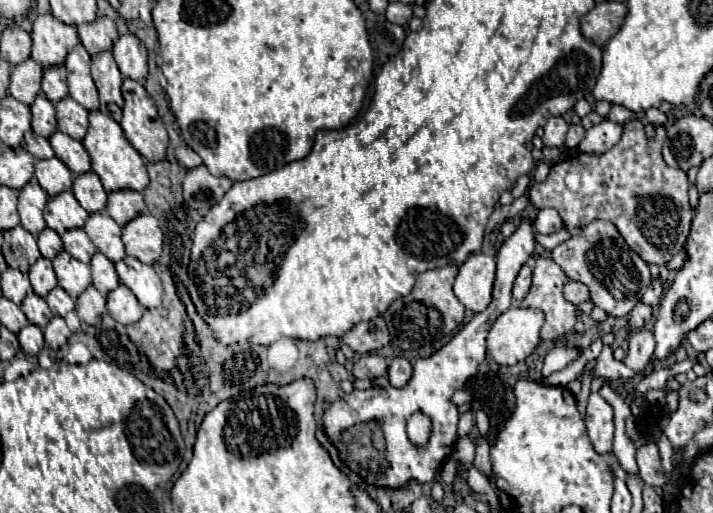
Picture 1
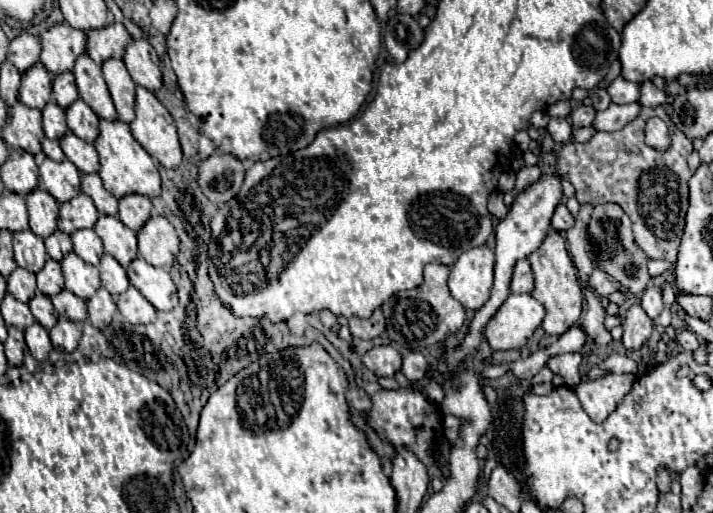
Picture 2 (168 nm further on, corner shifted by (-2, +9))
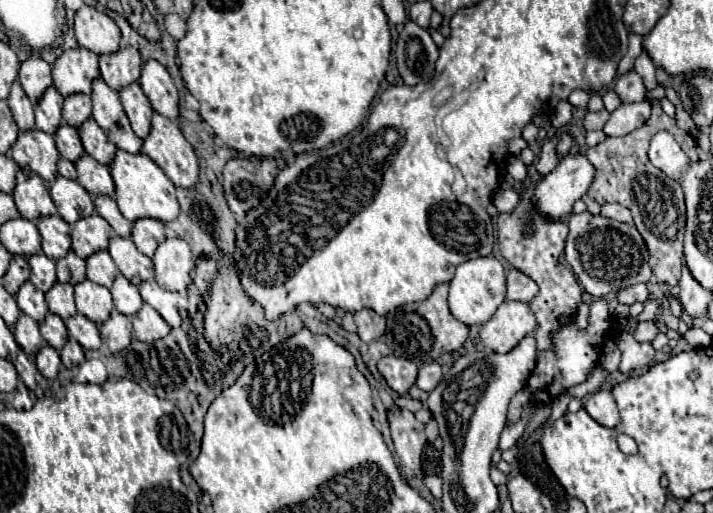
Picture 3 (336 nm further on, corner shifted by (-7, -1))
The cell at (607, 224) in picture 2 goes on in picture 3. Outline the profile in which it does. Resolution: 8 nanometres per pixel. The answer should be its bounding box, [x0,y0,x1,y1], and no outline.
[601,202,633,224]

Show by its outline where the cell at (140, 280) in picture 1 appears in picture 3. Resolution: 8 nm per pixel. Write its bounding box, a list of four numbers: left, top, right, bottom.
[139,280,187,328]

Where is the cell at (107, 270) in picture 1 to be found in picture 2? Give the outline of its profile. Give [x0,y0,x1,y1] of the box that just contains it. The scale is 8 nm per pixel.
[100,254,130,296]

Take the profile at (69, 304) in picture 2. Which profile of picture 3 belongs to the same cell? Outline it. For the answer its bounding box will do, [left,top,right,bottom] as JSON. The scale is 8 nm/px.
[65,314,101,350]

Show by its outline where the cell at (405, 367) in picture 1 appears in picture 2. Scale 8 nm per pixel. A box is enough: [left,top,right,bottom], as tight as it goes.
[402,352,428,382]

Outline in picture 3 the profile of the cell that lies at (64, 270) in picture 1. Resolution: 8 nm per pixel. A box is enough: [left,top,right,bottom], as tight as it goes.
[73,280,113,324]

